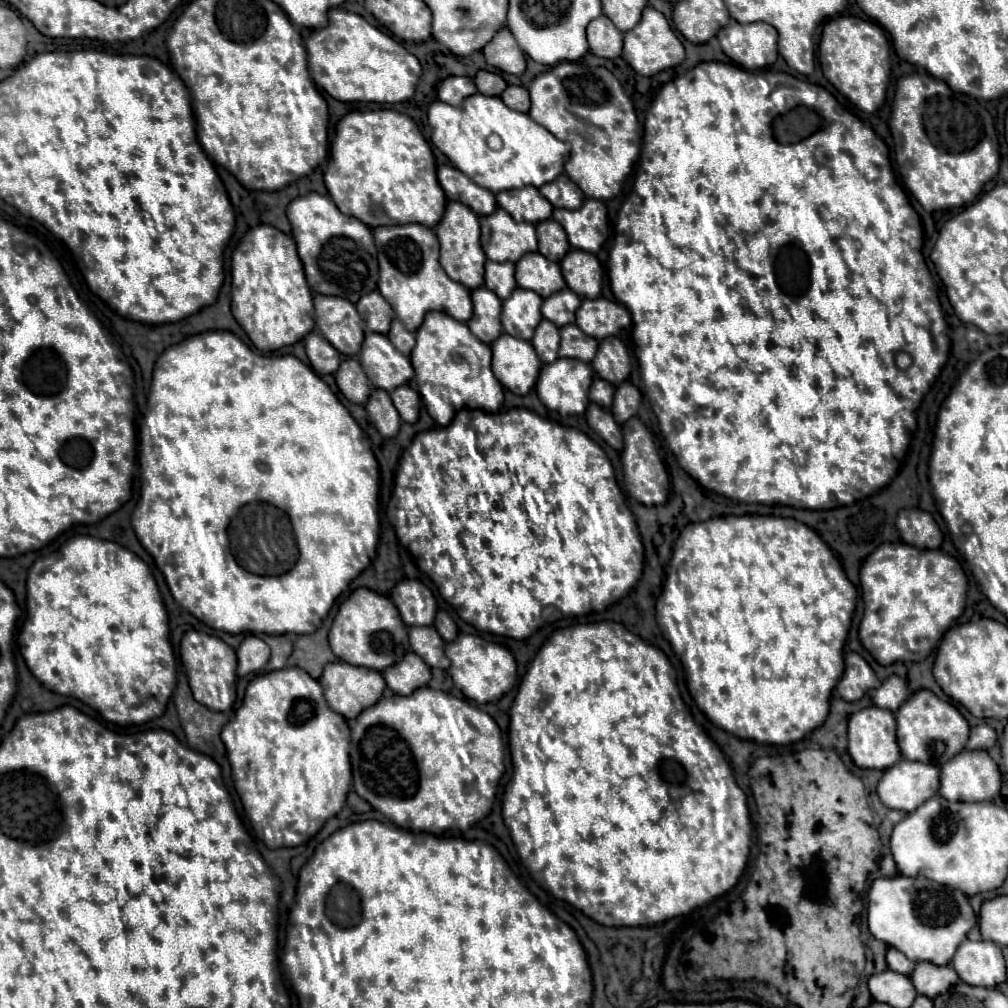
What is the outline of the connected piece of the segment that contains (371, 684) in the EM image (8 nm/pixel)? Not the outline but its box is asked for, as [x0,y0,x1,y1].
[319,662,385,720]

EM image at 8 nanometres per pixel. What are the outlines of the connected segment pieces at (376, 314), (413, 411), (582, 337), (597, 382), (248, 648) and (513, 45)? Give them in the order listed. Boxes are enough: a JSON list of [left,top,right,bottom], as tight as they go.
[[357,290,393,334],[391,386,421,422],[561,324,597,362],[589,376,615,408],[237,634,271,676],[483,28,525,76]]

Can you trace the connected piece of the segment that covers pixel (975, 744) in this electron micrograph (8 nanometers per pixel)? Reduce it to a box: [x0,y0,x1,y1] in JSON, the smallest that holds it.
[967,724,997,750]

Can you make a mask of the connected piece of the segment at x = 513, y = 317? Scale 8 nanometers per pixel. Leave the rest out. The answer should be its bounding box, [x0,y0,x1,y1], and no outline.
[501,288,543,340]

